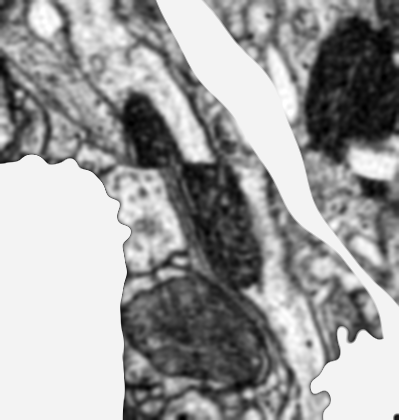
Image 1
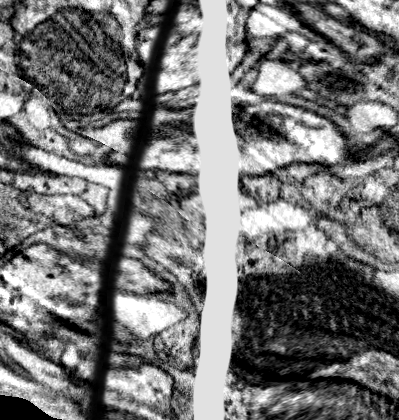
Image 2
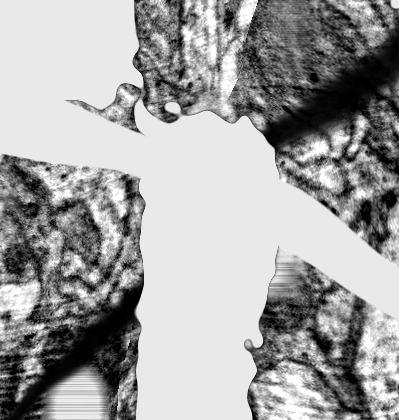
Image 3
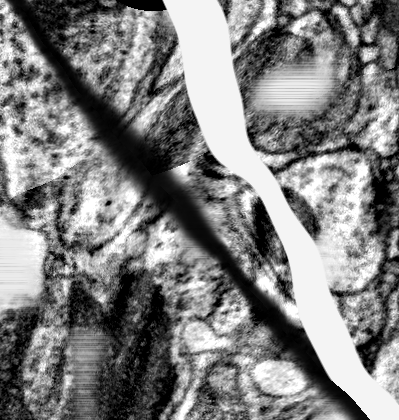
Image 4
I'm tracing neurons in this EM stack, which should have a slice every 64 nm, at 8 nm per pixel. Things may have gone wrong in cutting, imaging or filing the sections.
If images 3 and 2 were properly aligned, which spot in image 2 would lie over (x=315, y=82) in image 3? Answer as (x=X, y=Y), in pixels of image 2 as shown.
(x=93, y=78)

